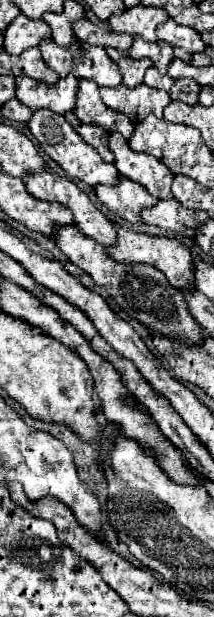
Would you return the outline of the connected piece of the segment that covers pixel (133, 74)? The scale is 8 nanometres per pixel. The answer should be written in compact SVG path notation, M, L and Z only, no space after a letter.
M107 49L107 55L119 65L121 75L123 75L123 83L127 87L135 87L135 85L143 83L143 75L151 67L149 59L131 59L131 57L119 55L117 49Z

